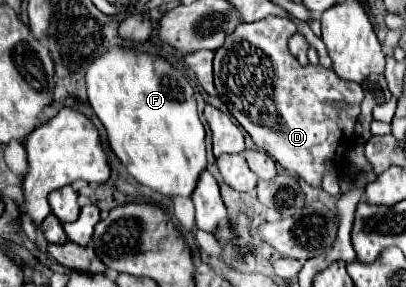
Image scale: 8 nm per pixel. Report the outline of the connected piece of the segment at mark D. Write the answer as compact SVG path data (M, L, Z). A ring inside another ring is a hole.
M267 17L255 23L239 23L239 27L231 35L227 35L225 43L215 51L215 89L219 93L219 99L227 105L229 113L251 135L257 149L271 155L285 171L295 173L297 177L303 177L307 183L319 187L323 173L331 167L333 161L343 161L341 149L345 155L349 141L353 141L353 129L359 117L363 89L359 83L345 81L335 71L325 69L321 65L301 67L297 59L287 51L287 39L293 33L295 23L283 17ZM337 101L341 101L343 107L335 107L333 103Z

